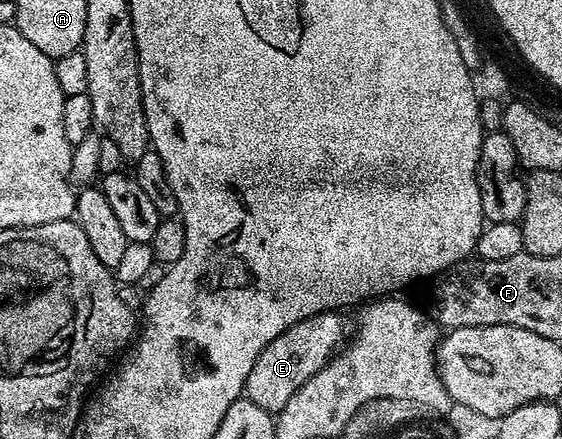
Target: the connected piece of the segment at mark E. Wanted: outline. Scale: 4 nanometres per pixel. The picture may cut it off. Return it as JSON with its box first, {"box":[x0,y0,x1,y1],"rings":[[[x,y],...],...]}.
{"box":[245,312,349,415],"rings":[[[339,312],[314,314],[311,318],[293,324],[293,328],[281,332],[281,336],[270,342],[261,356],[257,356],[257,361],[245,380],[245,397],[257,404],[257,408],[265,408],[265,412],[278,415],[285,408],[289,396],[293,396],[297,388],[301,388],[301,384],[305,384],[305,380],[317,373],[344,345],[349,326],[347,330],[347,322],[343,317]]]}

